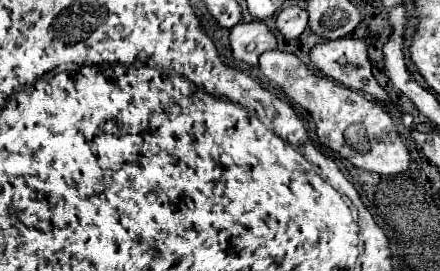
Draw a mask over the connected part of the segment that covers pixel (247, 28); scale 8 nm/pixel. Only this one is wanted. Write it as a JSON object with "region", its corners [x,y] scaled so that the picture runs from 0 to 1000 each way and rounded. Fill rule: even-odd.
{"region":[[[591,74],[536,89],[523,118],[523,162],[532,185],[532,214],[564,229],[573,244],[586,236],[586,207],[600,185],[623,185],[627,155],[632,148],[627,148],[623,118]],[[564,162],[577,162],[573,192],[564,192]]]}

